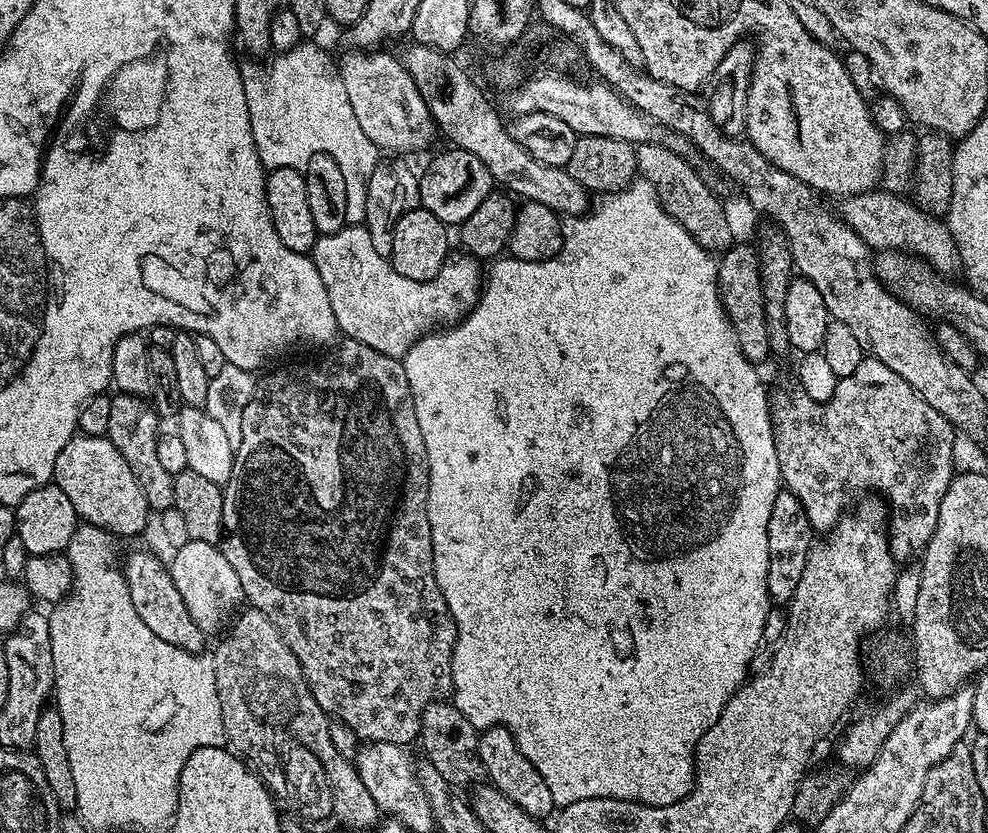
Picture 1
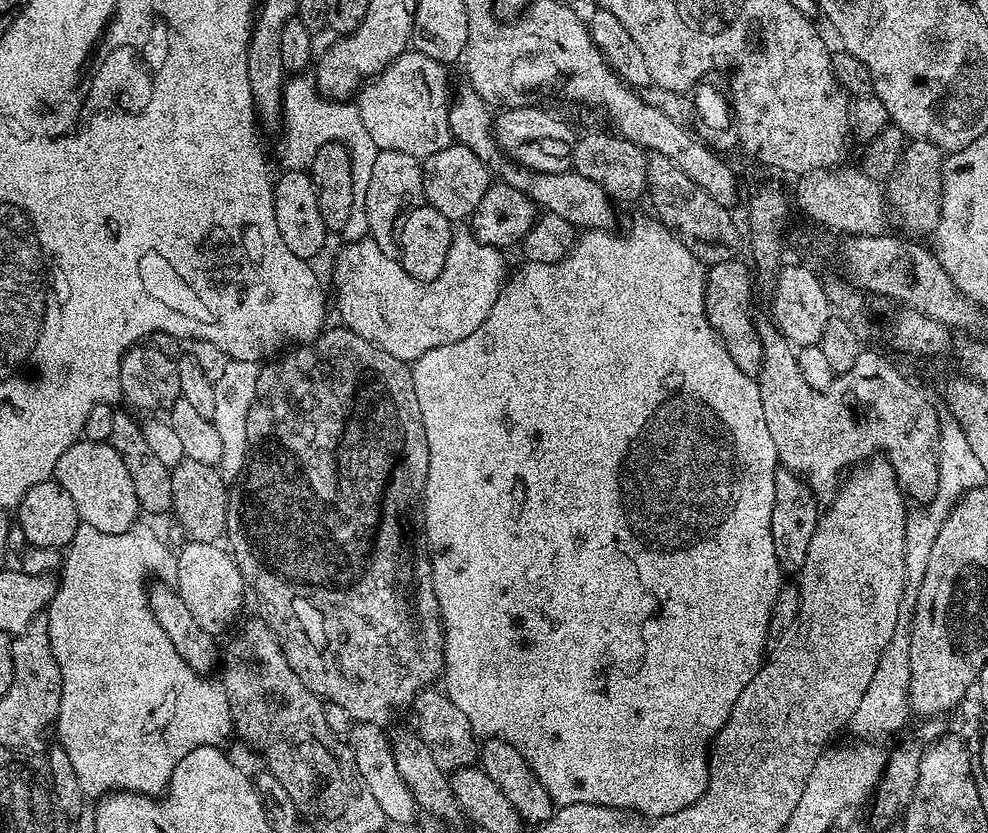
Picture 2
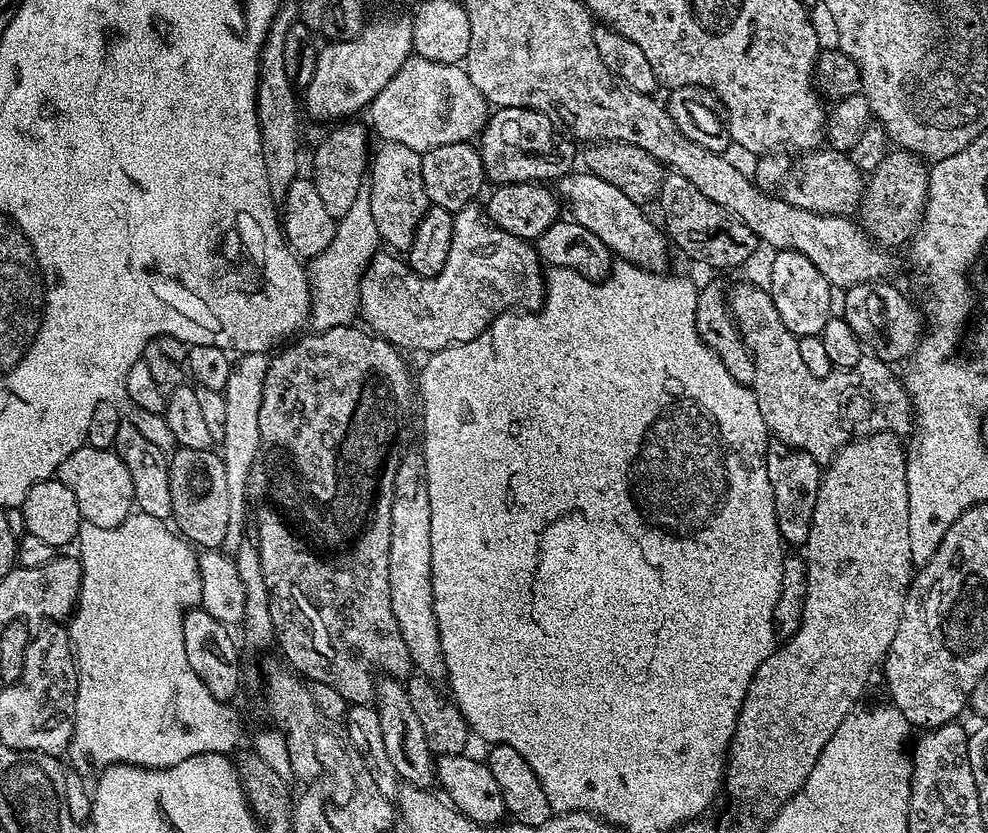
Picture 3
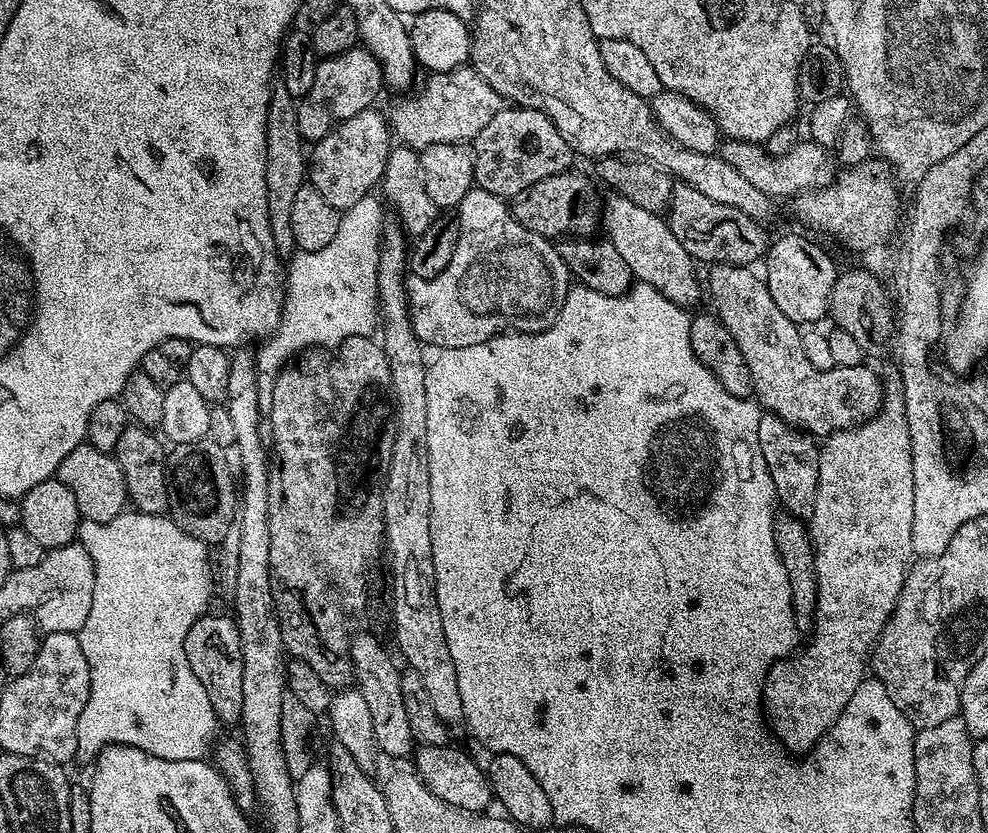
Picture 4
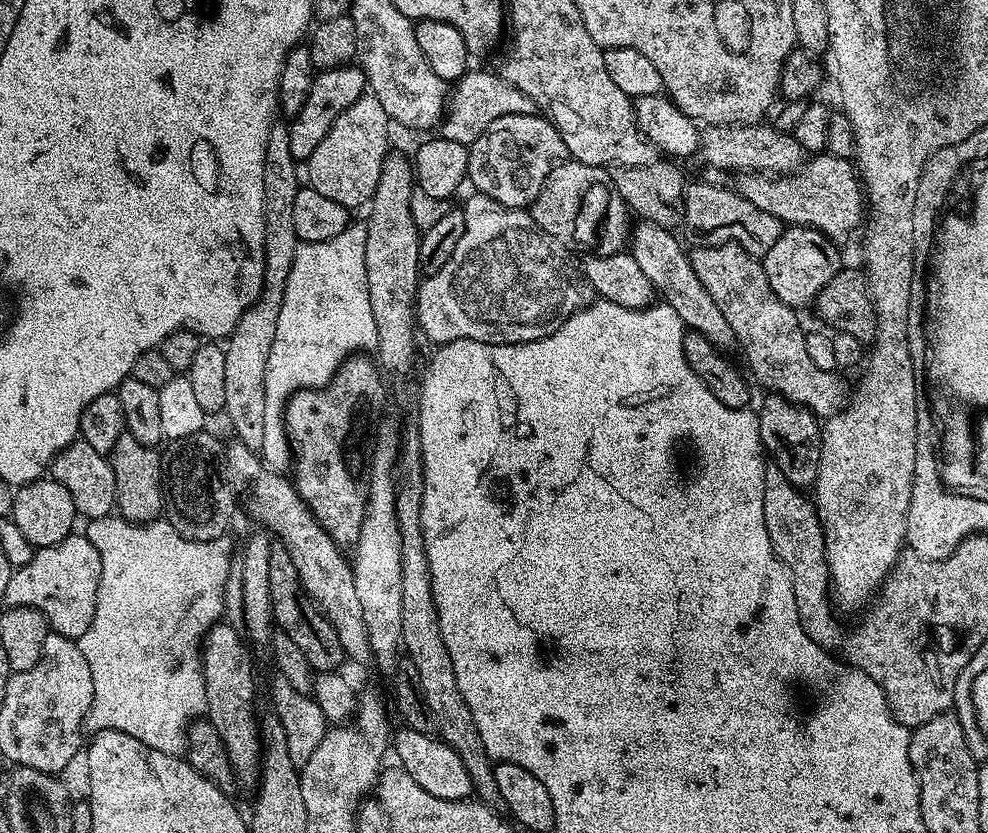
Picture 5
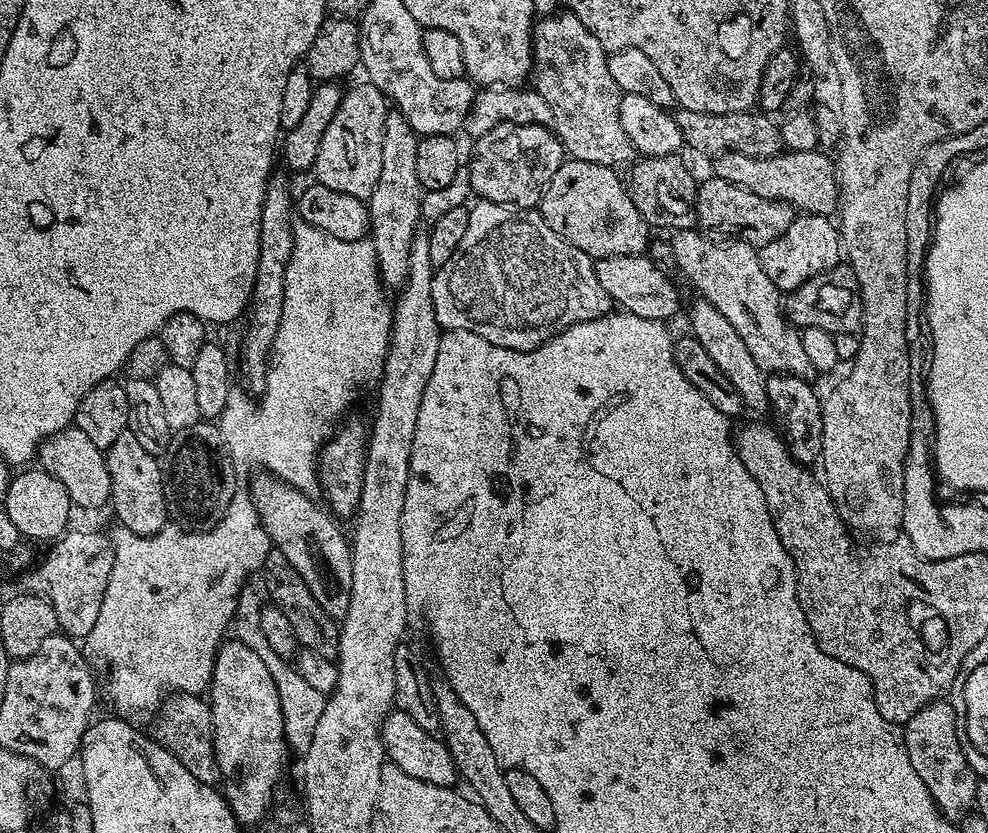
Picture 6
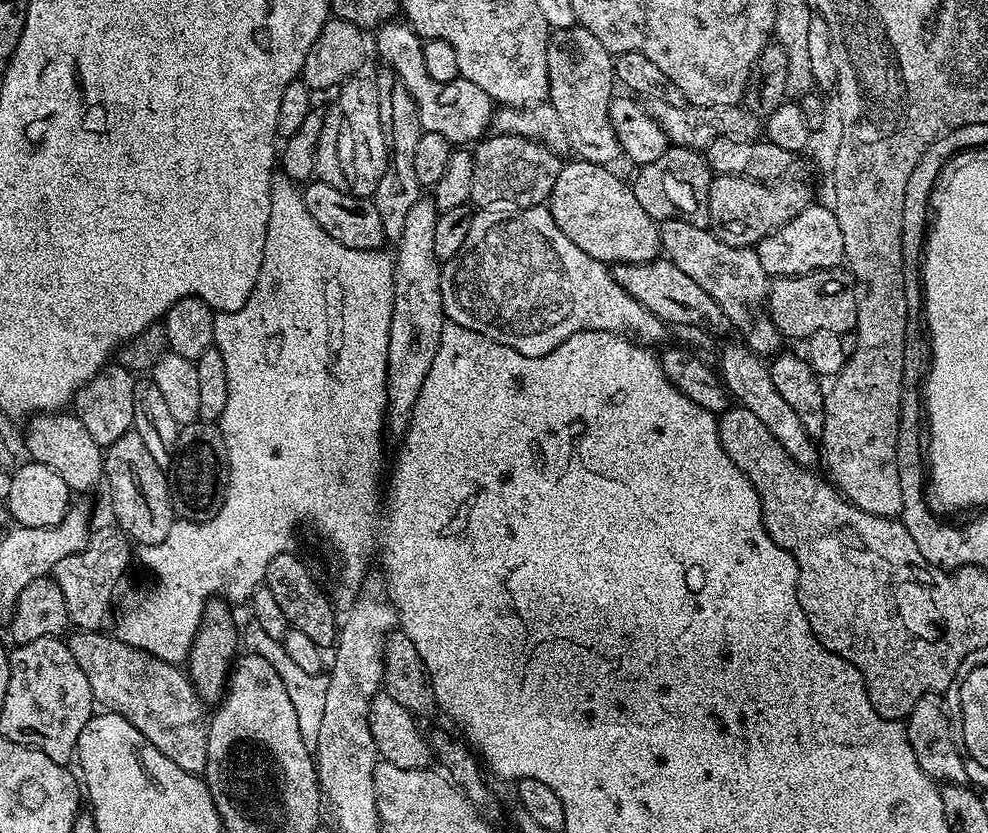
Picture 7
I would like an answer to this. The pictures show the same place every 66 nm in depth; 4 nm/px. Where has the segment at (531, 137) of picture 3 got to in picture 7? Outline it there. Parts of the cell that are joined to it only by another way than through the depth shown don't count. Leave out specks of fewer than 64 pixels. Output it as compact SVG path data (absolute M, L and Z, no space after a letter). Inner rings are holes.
M489 135L474 148L474 190L471 203L480 210L539 208L554 190L554 182L558 182L561 167L561 157L539 140Z

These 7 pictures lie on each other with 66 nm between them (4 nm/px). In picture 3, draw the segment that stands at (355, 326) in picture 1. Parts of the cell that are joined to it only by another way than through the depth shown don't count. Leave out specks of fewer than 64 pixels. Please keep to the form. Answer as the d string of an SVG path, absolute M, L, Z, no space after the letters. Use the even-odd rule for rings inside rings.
M476 202L470 203L453 215L450 258L446 258L446 266L442 266L436 276L416 275L399 255L388 250L377 251L372 257L372 263L360 277L358 312L362 320L364 316L363 323L375 335L390 341L395 348L413 348L416 352L431 354L441 352L452 344L465 344L478 338L478 334L487 330L497 316L517 306L524 310L536 310L544 303L546 276L543 271L540 273L542 261L535 247L529 241L506 234L496 227L478 205Z

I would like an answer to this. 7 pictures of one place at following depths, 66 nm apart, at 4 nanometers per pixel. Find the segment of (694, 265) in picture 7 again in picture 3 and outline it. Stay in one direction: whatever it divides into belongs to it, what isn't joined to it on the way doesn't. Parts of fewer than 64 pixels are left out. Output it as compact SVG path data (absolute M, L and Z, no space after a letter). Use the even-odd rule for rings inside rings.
M736 284L732 288L731 285L728 308L754 358L756 373L750 387L758 398L758 410L762 410L769 433L775 439L810 454L817 462L827 462L838 449L859 437L889 430L904 434L913 427L912 401L908 399L901 377L895 376L889 365L868 354L858 366L833 370L826 378L814 378L802 362L798 337L786 330L786 322L782 322L782 314L778 314L767 287Z

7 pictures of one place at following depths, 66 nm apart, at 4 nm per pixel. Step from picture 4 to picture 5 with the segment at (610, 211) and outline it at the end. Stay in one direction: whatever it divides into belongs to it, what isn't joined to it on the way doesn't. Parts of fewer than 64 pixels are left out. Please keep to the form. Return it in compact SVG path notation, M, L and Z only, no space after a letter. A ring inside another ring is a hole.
M640 222L637 225L637 228L635 225L630 232L630 251L642 274L650 278L659 299L676 311L678 318L682 318L685 329L710 338L710 342L721 350L733 347L736 338L734 330L730 330L730 322L726 322L722 310L714 306L714 298L710 298L706 286L702 286L698 274L694 274L691 255L686 248L684 252L679 238L675 236L677 233L671 228L663 228L657 224Z

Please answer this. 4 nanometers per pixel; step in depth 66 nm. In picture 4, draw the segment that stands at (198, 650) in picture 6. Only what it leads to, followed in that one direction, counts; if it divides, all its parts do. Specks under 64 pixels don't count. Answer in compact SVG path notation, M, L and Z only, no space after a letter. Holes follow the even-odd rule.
M135 510L120 512L110 522L90 522L89 520L81 519L78 540L89 552L90 558L93 559L94 594L91 599L90 614L87 615L85 625L82 626L78 633L82 654L86 654L86 662L90 668L90 694L88 695L86 706L82 706L82 714L78 714L78 726L76 727L77 749L92 758L107 745L125 744L126 746L134 746L151 756L166 758L167 760L205 759L217 739L216 727L218 727L218 721L214 714L214 706L210 706L210 698L206 698L206 690L202 686L202 682L198 682L198 678L194 678L194 674L190 670L190 662L186 658L184 643L190 626L194 626L194 622L198 622L198 618L209 611L208 603L212 600L214 564L210 559L209 545L203 544L198 538L183 532L172 521L172 517L167 514L155 516L154 514L146 514Z

